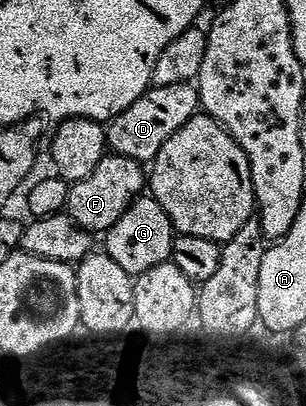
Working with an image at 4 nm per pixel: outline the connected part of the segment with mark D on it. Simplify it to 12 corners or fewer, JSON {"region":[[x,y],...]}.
{"region":[[151,86],[107,124],[108,151],[151,164],[200,110],[199,86]]}

